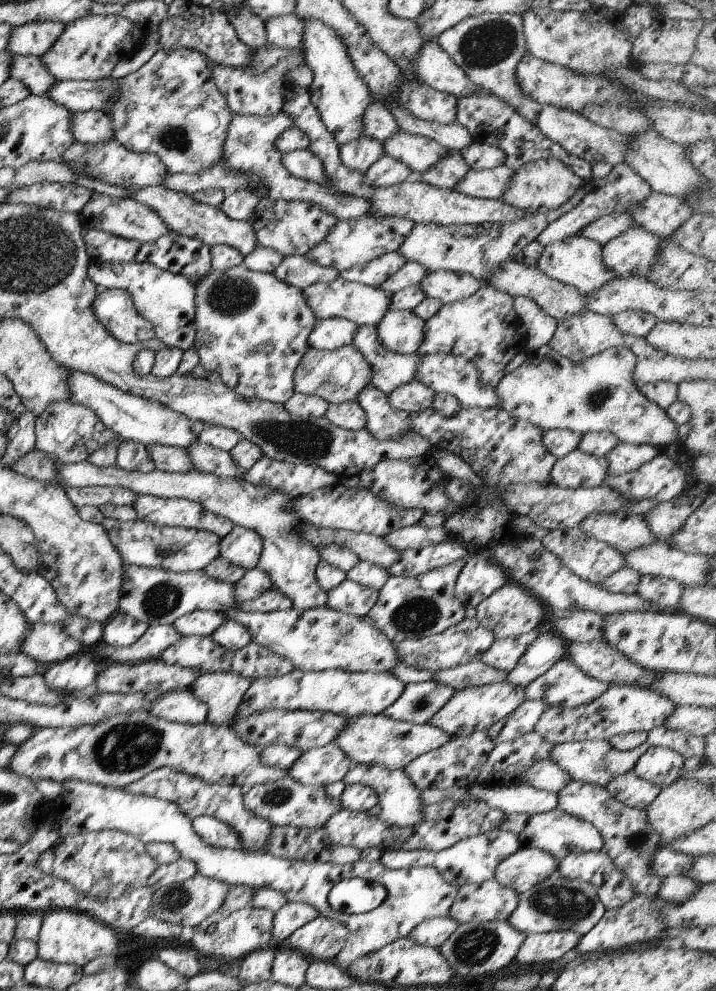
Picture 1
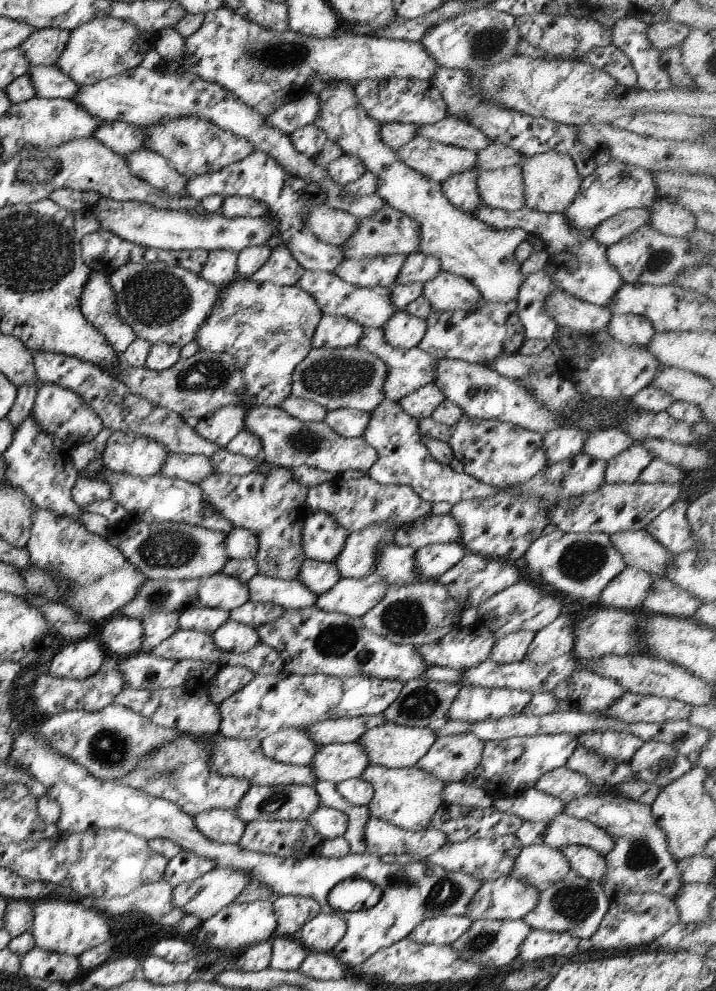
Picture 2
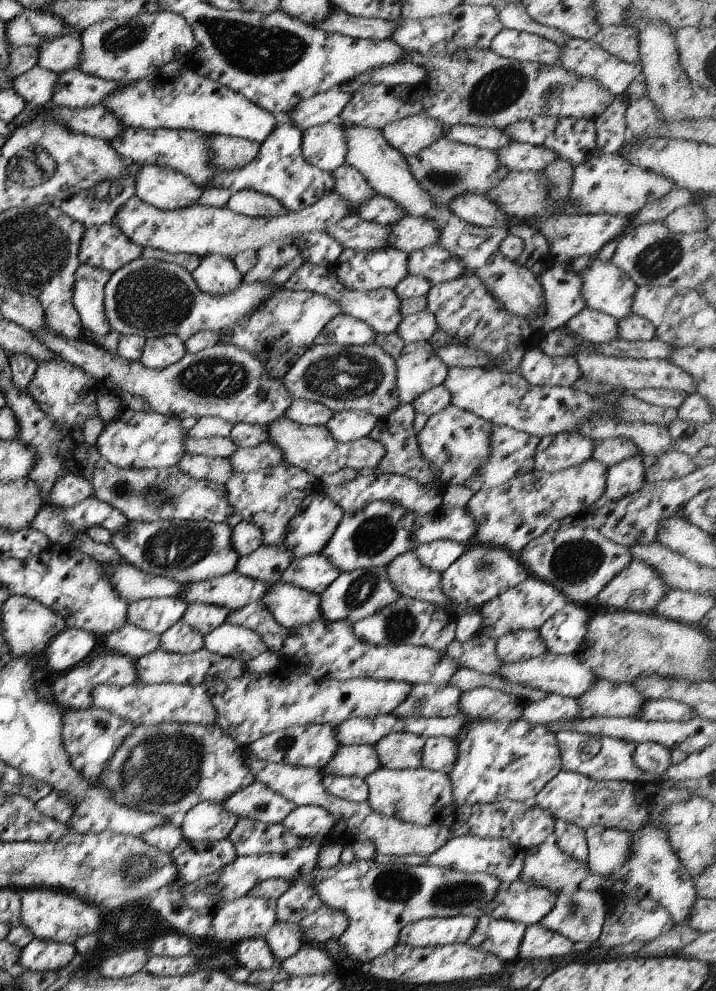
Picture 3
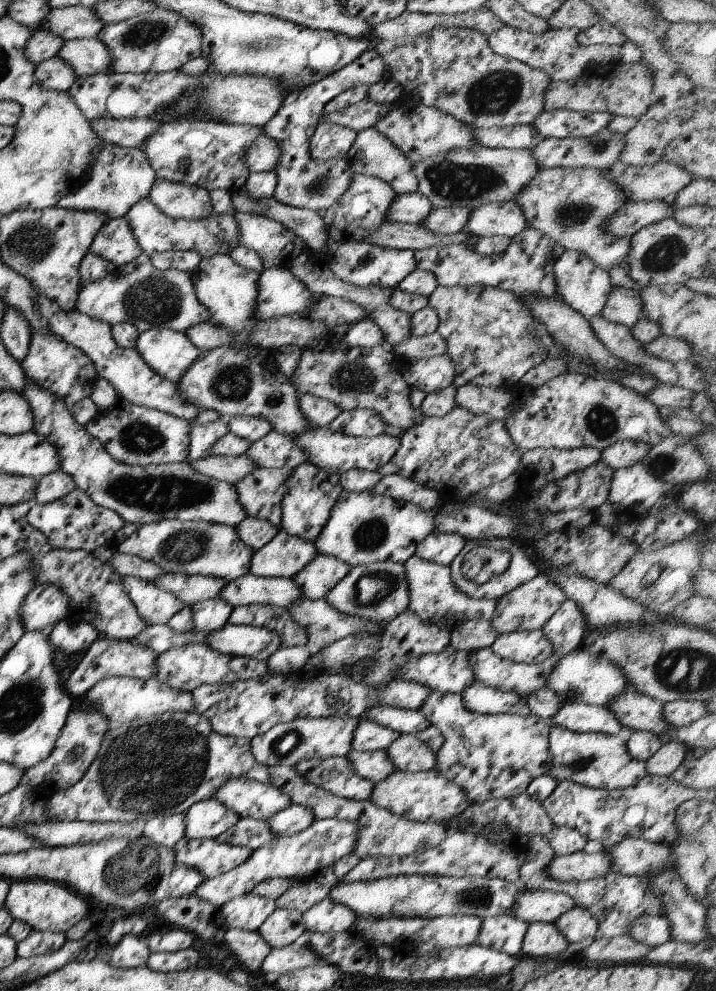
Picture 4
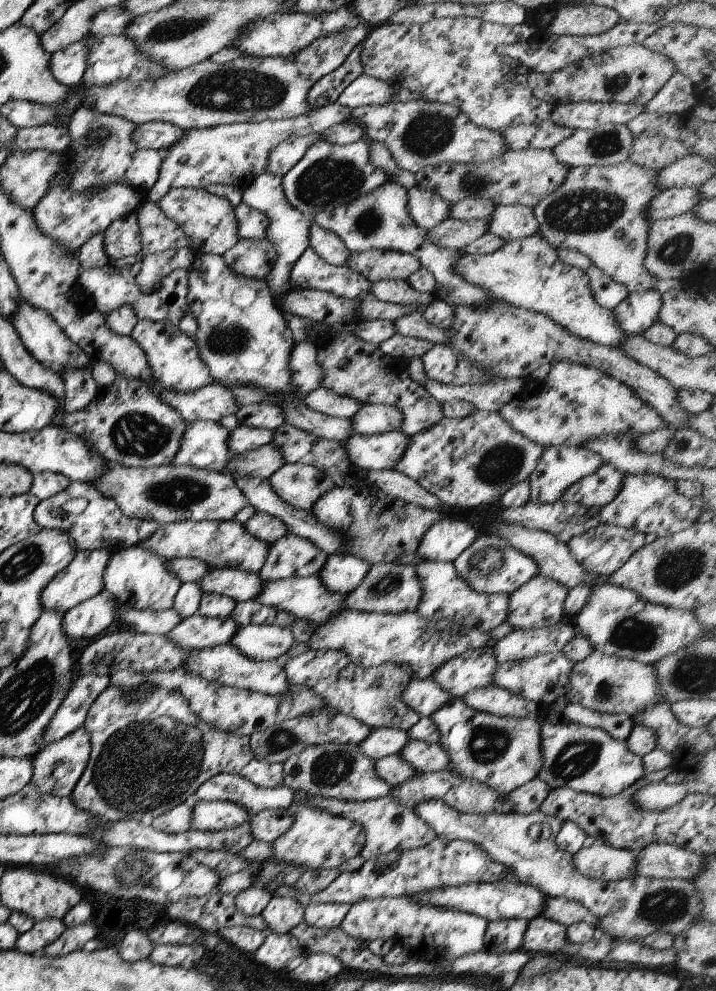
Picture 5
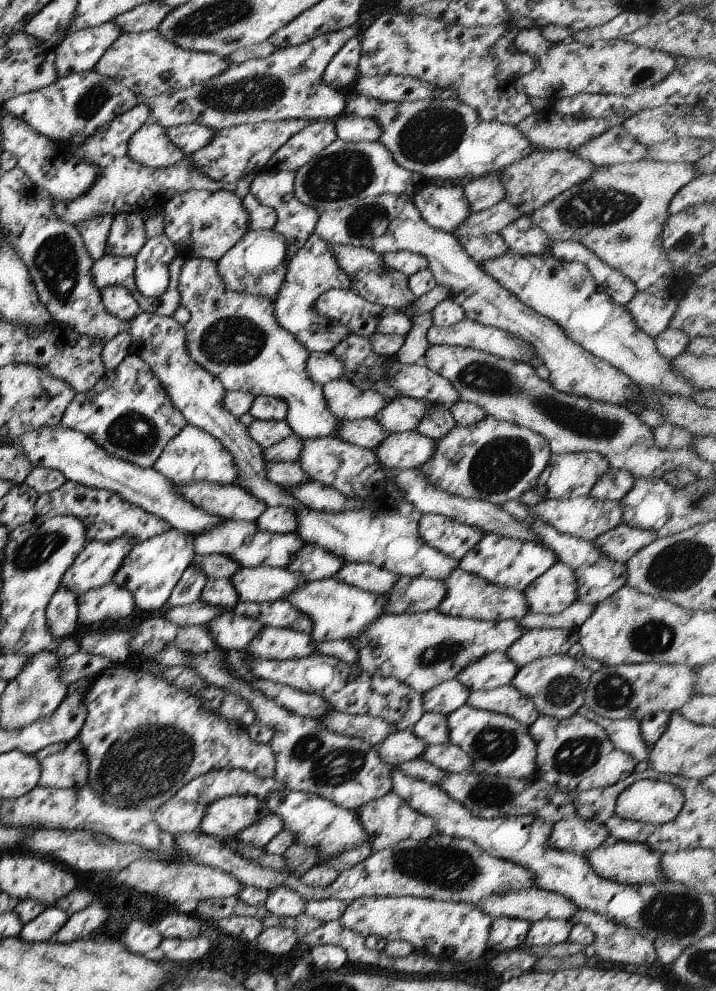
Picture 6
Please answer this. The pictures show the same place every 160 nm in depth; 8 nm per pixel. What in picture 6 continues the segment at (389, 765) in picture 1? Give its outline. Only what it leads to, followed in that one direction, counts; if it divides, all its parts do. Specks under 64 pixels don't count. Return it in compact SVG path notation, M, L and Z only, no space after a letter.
M445 742L441 745L427 745L421 759L441 768L445 773L459 773L473 771L471 758L457 746Z

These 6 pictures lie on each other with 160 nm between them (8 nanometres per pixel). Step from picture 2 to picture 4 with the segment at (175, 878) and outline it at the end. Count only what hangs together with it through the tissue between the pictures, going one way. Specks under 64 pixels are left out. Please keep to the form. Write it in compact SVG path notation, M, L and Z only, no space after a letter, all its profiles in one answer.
M185 836L170 850L173 850L176 862L197 870L207 879L237 868L252 854L249 848L229 845L220 839L189 839Z

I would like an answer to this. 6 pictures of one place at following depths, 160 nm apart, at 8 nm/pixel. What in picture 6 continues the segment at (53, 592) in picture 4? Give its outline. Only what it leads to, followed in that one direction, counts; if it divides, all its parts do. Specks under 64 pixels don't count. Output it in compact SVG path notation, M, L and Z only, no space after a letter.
M117 536L107 542L88 541L63 574L60 586L79 596L91 588L107 584L112 581L117 568L121 566L121 560L125 560L135 543L135 538L127 536Z

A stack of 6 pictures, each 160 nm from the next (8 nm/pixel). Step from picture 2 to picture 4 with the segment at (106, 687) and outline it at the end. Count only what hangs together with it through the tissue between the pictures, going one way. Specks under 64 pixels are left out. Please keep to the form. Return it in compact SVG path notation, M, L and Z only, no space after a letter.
M99 636L82 653L81 660L75 669L65 680L64 688L70 696L83 696L97 684L99 680L107 679L113 676L132 677L146 680L153 678L157 674L157 654L141 644L137 644L134 639L130 640L110 640L109 638Z

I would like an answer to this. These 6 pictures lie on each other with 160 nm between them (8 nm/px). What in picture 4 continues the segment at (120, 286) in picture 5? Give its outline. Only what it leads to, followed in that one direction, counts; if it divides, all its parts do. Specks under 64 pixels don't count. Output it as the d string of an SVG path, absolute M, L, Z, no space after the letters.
M144 253L123 266L115 266L114 270L101 280L85 283L80 281L74 309L81 314L87 314L90 318L105 322L109 327L119 322L129 322L138 332L144 332L149 328L167 328L185 333L189 326L209 320L209 312L195 298L188 274L176 269L156 270L148 266L147 256Z

